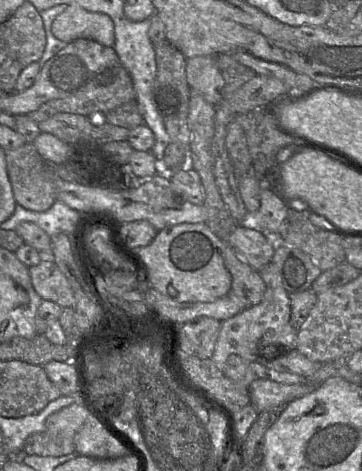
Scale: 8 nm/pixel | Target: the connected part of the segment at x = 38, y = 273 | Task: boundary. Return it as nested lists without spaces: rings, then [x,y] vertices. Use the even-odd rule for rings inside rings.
[[[44,256],[38,265],[29,267],[29,273],[33,287],[42,299],[53,301],[62,308],[74,306],[73,290],[51,258]]]

